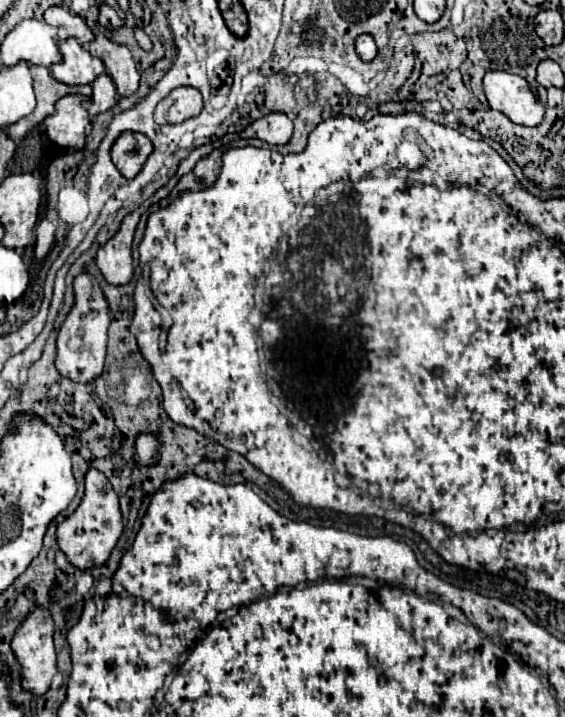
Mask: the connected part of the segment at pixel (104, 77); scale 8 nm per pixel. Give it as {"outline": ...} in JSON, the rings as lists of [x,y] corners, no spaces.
{"outline":[[[101,73],[95,81],[93,81],[93,95],[91,95],[91,107],[89,113],[91,115],[99,115],[105,113],[107,109],[111,109],[117,103],[117,89],[113,85],[113,79],[107,73]]]}

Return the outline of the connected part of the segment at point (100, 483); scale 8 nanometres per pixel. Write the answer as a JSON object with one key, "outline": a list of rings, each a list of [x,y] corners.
{"outline":[[[89,469],[85,475],[85,495],[81,499],[81,505],[65,517],[57,525],[57,545],[65,553],[71,565],[79,569],[91,569],[93,565],[103,565],[113,547],[117,545],[117,539],[123,531],[123,519],[119,503],[115,503],[115,491],[109,485],[109,479],[97,469]]]}

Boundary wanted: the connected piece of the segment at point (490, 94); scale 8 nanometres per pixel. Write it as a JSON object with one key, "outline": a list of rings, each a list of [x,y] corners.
{"outline":[[[487,71],[483,89],[491,109],[505,113],[513,123],[527,127],[541,123],[545,107],[523,77],[507,71]]]}

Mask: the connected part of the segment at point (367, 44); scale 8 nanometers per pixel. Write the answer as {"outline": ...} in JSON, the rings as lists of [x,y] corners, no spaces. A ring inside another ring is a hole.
{"outline":[[[363,33],[361,37],[357,37],[355,49],[357,49],[357,55],[359,55],[363,61],[371,61],[371,59],[377,55],[377,45],[375,45],[373,37],[369,37],[367,33]]]}

